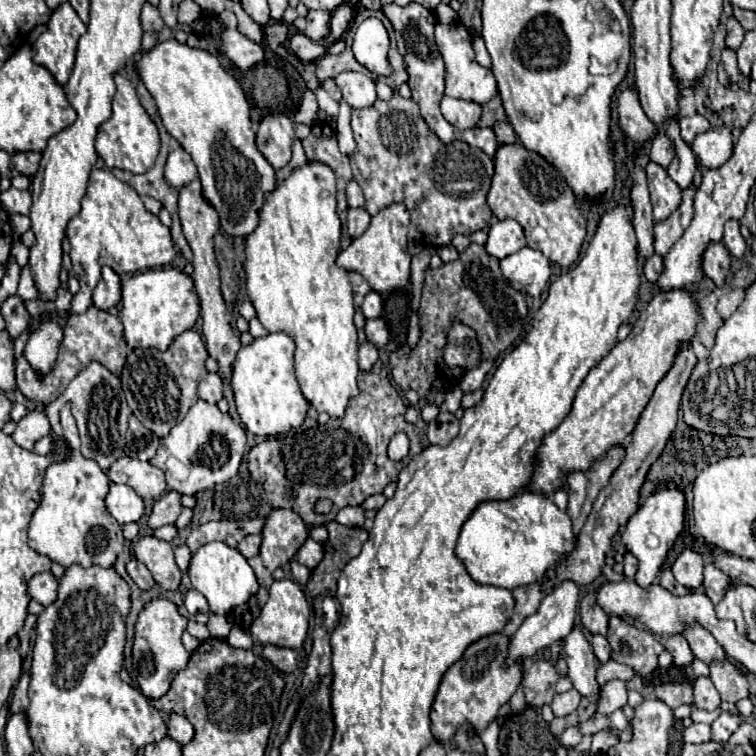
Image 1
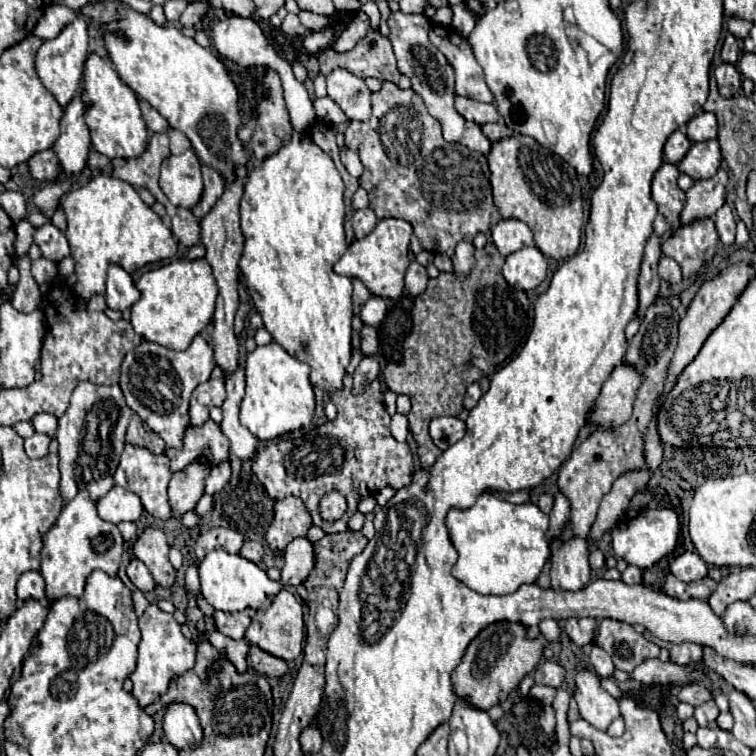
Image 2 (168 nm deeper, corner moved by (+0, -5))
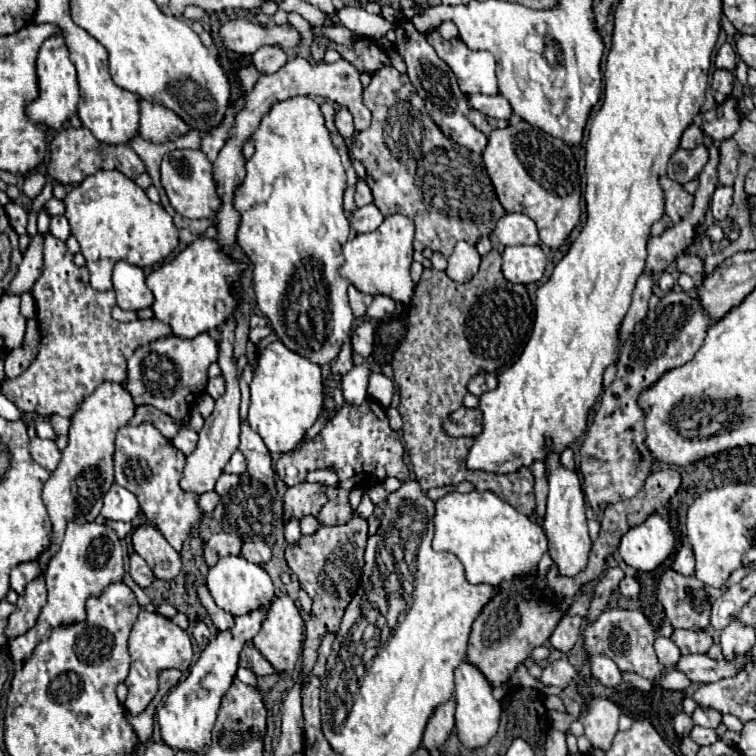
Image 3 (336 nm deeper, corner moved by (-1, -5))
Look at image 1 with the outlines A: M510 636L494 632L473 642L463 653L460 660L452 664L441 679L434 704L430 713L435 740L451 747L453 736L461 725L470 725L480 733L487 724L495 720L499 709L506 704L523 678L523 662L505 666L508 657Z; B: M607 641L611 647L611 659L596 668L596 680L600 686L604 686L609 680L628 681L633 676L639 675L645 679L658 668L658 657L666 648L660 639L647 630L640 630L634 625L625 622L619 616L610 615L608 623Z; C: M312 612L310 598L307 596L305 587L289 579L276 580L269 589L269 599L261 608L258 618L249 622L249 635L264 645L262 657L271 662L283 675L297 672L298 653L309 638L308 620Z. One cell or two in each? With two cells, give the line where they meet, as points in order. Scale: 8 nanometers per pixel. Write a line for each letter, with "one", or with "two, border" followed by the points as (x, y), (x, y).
A: one
B: two, border (611, 659), (626, 663), (636, 674)
C: two, border (264, 645), (272, 644), (290, 647), (298, 652)

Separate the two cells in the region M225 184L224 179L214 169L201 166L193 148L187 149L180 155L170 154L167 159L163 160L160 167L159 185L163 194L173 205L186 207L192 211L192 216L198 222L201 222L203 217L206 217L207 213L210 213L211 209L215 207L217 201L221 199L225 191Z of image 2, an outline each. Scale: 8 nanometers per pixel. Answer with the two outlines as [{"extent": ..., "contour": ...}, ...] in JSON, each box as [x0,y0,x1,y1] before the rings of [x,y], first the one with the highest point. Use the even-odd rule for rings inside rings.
[{"extent":[159,148,204,210],"contour":[[[193,148],[163,160],[159,185],[173,205],[191,210],[199,202],[204,187],[202,168]]]},{"extent":[191,168,225,222],"contour":[[[202,168],[202,180],[203,191],[199,202],[191,208],[192,216],[198,222],[203,220],[203,217],[207,216],[207,213],[211,212],[211,209],[215,207],[217,201],[223,196],[225,191],[224,179],[220,177],[214,169]]]}]

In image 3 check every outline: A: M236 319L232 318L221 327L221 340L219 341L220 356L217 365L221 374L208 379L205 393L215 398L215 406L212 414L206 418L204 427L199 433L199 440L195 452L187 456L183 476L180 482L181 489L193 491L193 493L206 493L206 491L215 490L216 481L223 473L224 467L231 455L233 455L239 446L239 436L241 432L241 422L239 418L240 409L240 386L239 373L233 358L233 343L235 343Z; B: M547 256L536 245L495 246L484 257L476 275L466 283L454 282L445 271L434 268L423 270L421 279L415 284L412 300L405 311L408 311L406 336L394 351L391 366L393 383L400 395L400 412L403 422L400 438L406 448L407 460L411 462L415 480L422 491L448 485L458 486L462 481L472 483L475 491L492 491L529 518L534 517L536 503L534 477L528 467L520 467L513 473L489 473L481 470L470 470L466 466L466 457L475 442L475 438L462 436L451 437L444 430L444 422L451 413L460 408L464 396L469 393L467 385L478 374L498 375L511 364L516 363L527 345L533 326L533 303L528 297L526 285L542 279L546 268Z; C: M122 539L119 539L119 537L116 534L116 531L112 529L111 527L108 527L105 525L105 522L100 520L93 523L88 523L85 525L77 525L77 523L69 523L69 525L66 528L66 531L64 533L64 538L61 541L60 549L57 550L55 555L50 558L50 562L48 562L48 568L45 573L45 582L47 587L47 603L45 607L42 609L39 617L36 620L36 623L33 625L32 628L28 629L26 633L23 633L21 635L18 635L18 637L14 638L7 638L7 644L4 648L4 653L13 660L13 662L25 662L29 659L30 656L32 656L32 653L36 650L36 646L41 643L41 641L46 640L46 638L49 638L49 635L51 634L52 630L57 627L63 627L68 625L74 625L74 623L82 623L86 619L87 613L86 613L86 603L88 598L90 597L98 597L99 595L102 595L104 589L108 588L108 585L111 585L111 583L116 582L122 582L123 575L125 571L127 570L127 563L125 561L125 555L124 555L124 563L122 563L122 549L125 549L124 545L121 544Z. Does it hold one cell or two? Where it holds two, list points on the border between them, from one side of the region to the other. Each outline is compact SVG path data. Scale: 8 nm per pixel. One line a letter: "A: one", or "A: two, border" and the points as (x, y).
A: two, border (221, 374), (225, 383), (225, 390), (219, 397), (215, 398)
B: two, border (502, 249), (500, 267), (503, 276), (511, 282), (525, 286)
C: one

